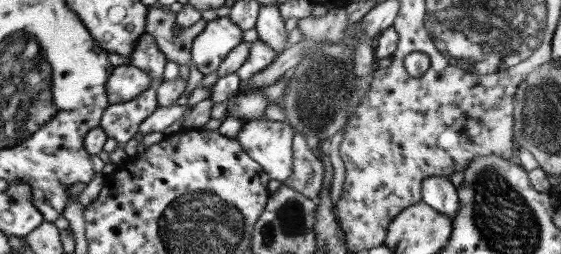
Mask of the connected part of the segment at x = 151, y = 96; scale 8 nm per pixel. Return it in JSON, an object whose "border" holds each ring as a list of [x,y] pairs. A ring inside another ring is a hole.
{"border":[[[158,90],[144,91],[131,104],[110,104],[105,110],[101,126],[118,146],[137,138],[142,123],[158,109]]]}

